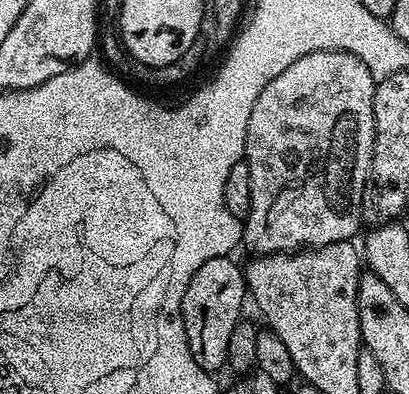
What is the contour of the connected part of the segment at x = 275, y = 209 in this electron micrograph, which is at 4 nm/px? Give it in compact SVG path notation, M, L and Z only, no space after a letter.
M320 50L307 56L299 56L295 64L283 68L283 72L279 72L279 76L275 76L275 80L271 80L267 88L263 88L263 92L259 92L259 100L255 100L255 108L251 108L251 120L247 120L244 156L251 172L251 208L248 216L243 219L243 242L253 249L254 255L284 254L356 239L357 229L363 226L361 201L365 182L369 179L369 165L373 155L373 97L376 91L377 83L374 82L367 64L363 64L359 56L342 50Z

